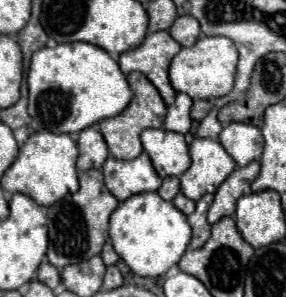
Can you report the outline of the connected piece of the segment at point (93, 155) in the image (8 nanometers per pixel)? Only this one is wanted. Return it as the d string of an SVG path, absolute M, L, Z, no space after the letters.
M86 127L84 131L80 131L80 139L78 139L78 169L86 171L86 169L100 169L104 165L104 161L108 159L108 147L106 141L102 137L102 133L96 127Z

